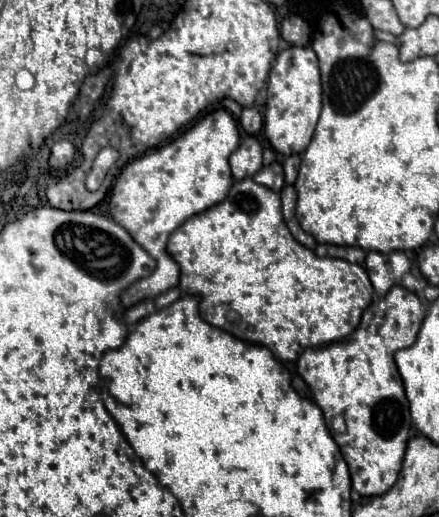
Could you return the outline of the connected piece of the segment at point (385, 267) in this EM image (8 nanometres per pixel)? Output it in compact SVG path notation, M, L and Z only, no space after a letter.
M371 251L367 253L365 269L375 287L375 293L379 297L385 297L391 287L401 283L401 277L411 269L411 261L405 257L403 251L393 251L393 253Z

